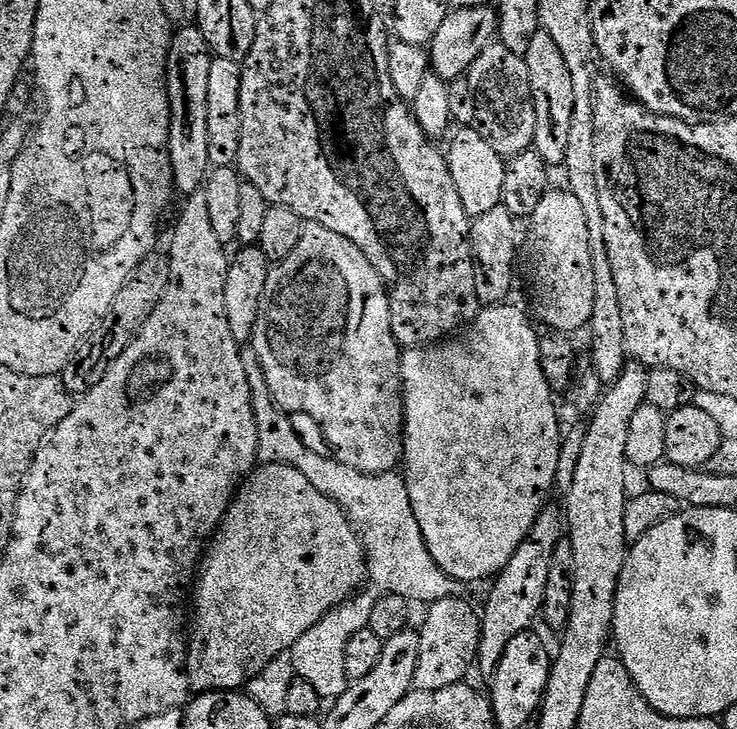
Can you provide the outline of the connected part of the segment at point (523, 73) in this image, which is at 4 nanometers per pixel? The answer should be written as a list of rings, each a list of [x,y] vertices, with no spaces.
[[[493,42],[474,60],[466,77],[478,114],[474,127],[486,138],[494,152],[505,160],[529,151],[536,141],[537,114],[534,109],[530,76],[523,57]]]

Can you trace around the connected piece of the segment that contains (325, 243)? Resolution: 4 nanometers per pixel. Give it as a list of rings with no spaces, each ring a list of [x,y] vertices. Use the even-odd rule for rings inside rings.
[[[308,224],[303,229],[301,241],[294,248],[294,252],[277,263],[268,273],[265,293],[262,294],[258,306],[258,322],[256,329],[253,330],[250,347],[258,350],[258,362],[262,362],[262,370],[266,374],[266,386],[277,408],[285,414],[297,412],[300,416],[309,416],[320,427],[325,442],[333,448],[331,451],[335,459],[371,476],[377,476],[383,472],[396,472],[401,467],[404,458],[404,387],[400,377],[402,349],[400,343],[394,338],[394,330],[390,326],[390,302],[382,278],[378,270],[370,266],[366,254],[362,254],[362,250],[354,246],[354,242],[342,238],[342,234],[334,234],[334,230],[326,230],[321,224]]]

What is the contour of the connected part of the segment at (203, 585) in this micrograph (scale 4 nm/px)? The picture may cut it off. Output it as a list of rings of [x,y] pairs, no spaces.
[[[260,464],[252,469],[244,478],[243,484],[236,489],[236,495],[232,497],[232,504],[226,510],[226,514],[220,519],[220,526],[216,529],[216,535],[212,537],[201,561],[198,569],[198,575],[194,581],[194,611],[190,616],[190,639],[188,640],[188,687],[193,693],[202,692],[235,692],[243,689],[251,682],[256,675],[261,674],[279,655],[283,652],[291,653],[292,647],[298,642],[298,638],[302,638],[302,634],[306,634],[306,630],[310,630],[310,626],[318,626],[318,622],[322,622],[326,618],[326,614],[330,614],[330,610],[339,608],[346,601],[351,600],[353,595],[365,587],[366,577],[368,575],[368,559],[364,556],[364,543],[360,541],[360,534],[356,530],[355,524],[348,520],[347,514],[336,505],[330,498],[326,498],[326,494],[322,494],[322,490],[317,490],[303,474],[294,470],[294,466],[286,466],[285,464]]]

